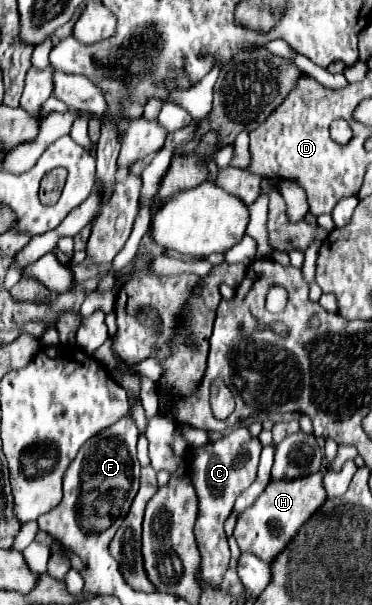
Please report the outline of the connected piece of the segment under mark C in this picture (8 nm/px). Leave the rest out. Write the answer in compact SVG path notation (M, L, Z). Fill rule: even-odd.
M246 426L232 430L228 436L216 440L214 444L206 444L194 450L194 458L188 472L192 482L196 484L196 492L200 500L194 534L202 554L202 580L206 586L220 586L228 570L230 548L224 534L224 522L234 510L236 498L254 482L260 452L262 452L260 440L254 438Z

